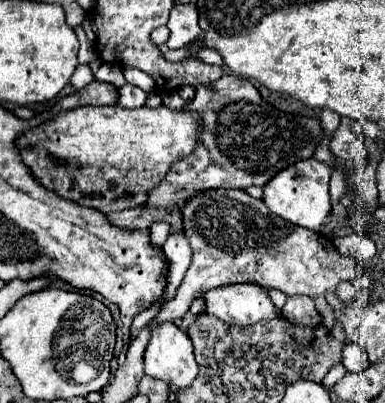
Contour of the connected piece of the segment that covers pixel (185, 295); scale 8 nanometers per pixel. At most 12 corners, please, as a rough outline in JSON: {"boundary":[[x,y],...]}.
{"boundary":[[241,189],[183,207],[193,261],[155,317],[231,283],[317,299],[359,277]]}

